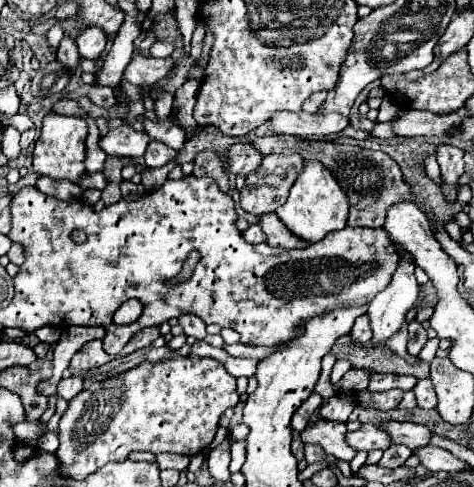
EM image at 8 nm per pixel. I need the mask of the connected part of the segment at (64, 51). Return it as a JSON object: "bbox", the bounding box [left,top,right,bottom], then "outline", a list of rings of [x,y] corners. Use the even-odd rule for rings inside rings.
{"bbox":[57,35,79,75],"outline":[[[65,35],[59,49],[57,49],[57,61],[61,61],[61,65],[65,65],[65,69],[69,69],[69,73],[73,75],[77,71],[79,65],[79,51],[75,45],[75,39]]]}

